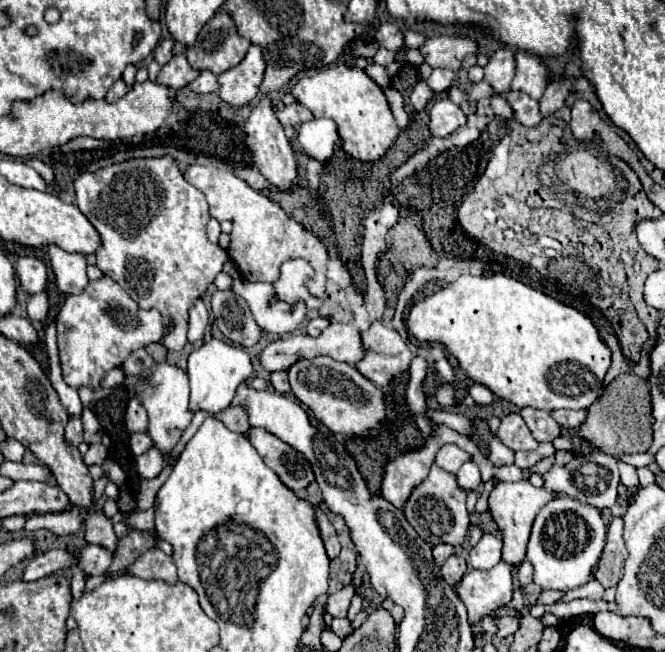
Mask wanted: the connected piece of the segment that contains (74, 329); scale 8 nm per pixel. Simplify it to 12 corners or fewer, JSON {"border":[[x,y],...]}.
{"border":[[113,279],[57,315],[65,383],[97,389],[133,351],[161,341],[159,311]]}

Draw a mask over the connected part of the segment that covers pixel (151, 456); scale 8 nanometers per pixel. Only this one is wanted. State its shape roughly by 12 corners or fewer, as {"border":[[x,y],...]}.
{"border":[[151,447],[137,457],[137,473],[143,479],[159,477],[165,455]]}

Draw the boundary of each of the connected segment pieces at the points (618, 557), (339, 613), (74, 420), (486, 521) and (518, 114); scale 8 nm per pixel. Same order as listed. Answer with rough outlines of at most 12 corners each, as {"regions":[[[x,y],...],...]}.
{"regions":[[[613,517],[595,579],[615,587],[623,575],[627,549],[623,519]],[[353,583],[329,595],[327,613],[347,617],[355,597]],[[71,417],[65,427],[65,439],[73,445],[83,441],[81,417]],[[489,511],[471,513],[471,523],[485,533],[499,533]],[[507,91],[505,97],[515,119],[525,127],[543,119],[539,101],[521,91]]]}

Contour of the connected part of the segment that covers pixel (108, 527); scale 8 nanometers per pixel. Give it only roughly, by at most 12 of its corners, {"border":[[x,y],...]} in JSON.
{"border":[[101,511],[85,513],[85,541],[109,551],[119,537]]}

